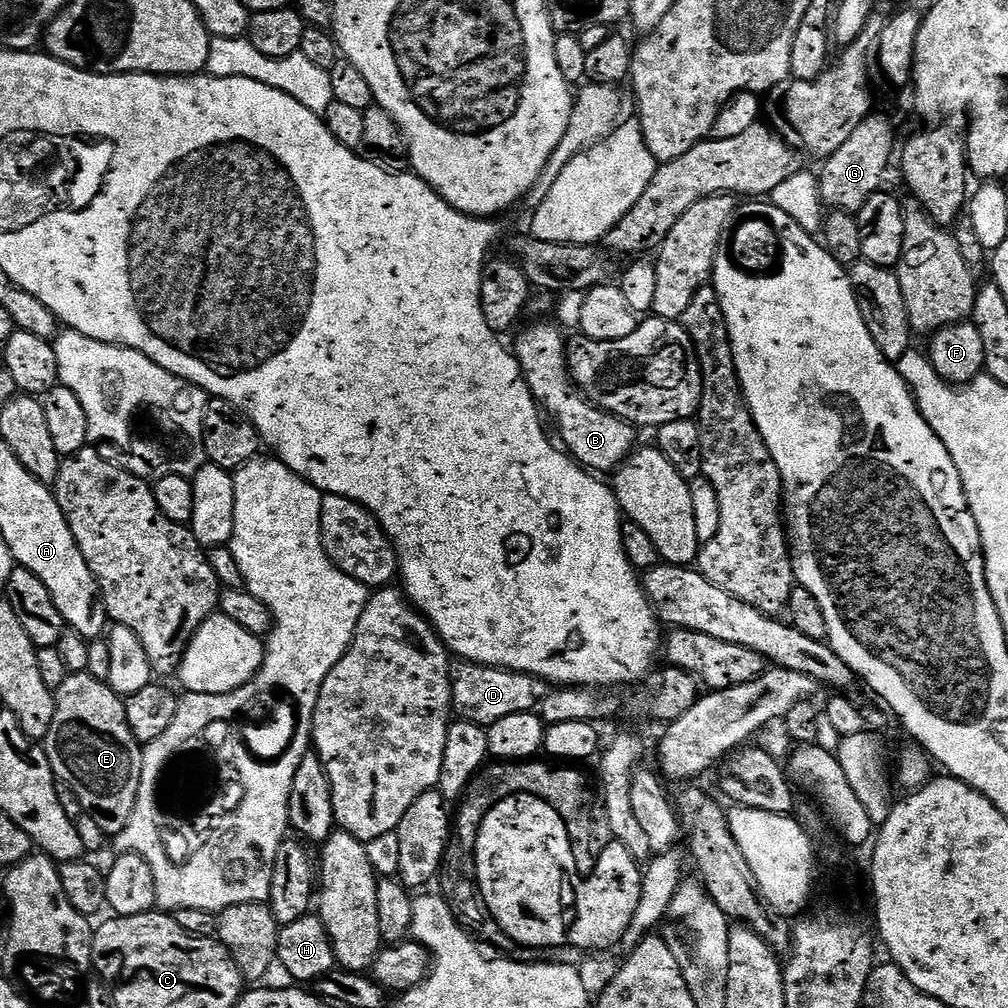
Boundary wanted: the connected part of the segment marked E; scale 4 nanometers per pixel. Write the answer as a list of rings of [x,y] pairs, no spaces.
[[[86,672],[69,674],[66,682],[55,689],[56,713],[50,726],[47,738],[42,741],[44,753],[52,767],[57,781],[70,786],[84,807],[85,813],[102,826],[102,830],[110,838],[114,838],[130,822],[130,814],[134,814],[134,806],[138,802],[138,786],[142,782],[142,754],[144,749],[134,738],[130,726],[126,722],[124,700],[107,682],[94,678]]]

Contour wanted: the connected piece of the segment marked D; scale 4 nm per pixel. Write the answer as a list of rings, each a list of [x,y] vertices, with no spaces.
[[[460,662],[452,674],[452,711],[461,720],[490,725],[510,718],[510,714],[536,712],[550,691],[547,680],[525,672],[510,672],[506,668],[491,668],[485,664]]]

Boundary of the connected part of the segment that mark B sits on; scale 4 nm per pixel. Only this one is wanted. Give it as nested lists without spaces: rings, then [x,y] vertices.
[[[532,322],[517,338],[516,348],[514,344],[514,355],[520,364],[524,380],[530,386],[534,399],[542,402],[543,411],[552,415],[552,420],[560,431],[559,443],[568,455],[593,474],[615,473],[616,469],[637,451],[637,429],[628,421],[612,416],[603,408],[597,408],[577,389],[572,377],[568,375],[565,333],[555,323],[544,323],[548,322]]]

